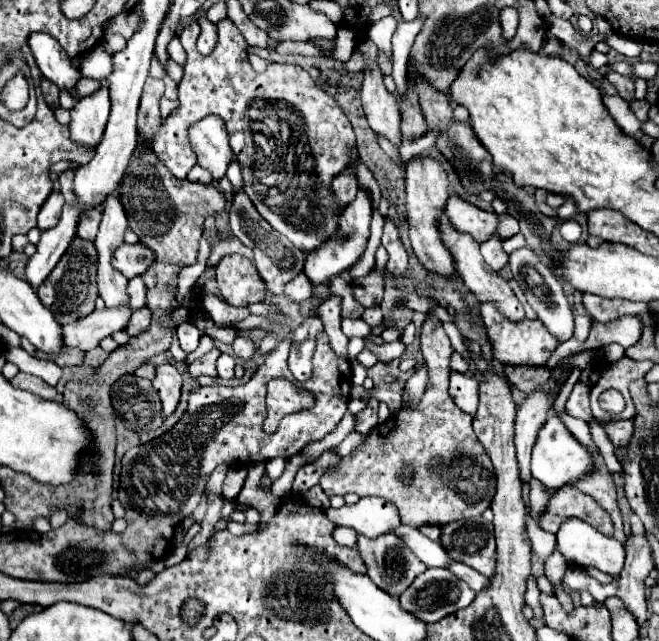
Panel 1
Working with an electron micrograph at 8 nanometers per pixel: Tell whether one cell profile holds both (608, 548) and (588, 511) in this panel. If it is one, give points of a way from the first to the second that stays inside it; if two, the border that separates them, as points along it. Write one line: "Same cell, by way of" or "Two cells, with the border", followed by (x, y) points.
Two cells, with the border (555, 532), (560, 529), (560, 526), (566, 520), (579, 518), (596, 527), (596, 530), (599, 530), (604, 536), (613, 537)

